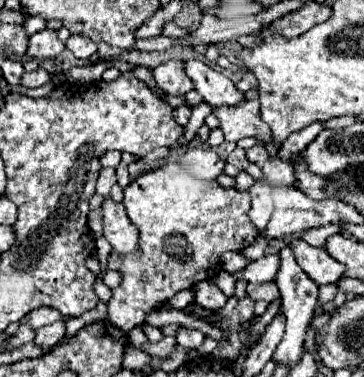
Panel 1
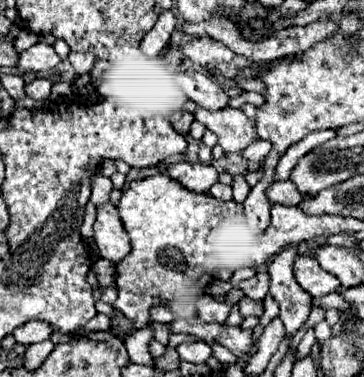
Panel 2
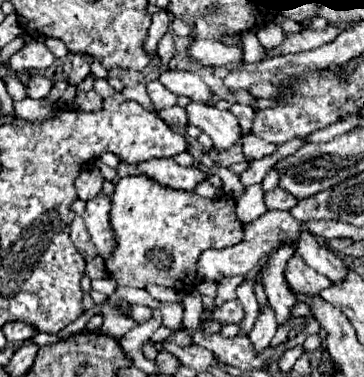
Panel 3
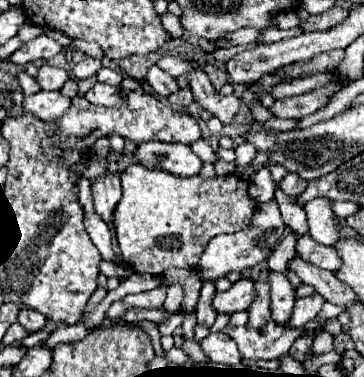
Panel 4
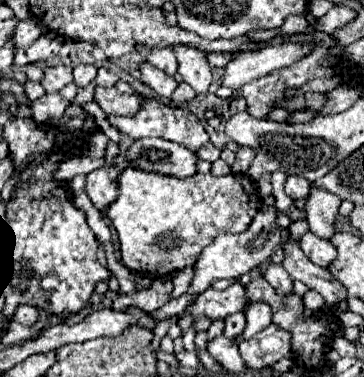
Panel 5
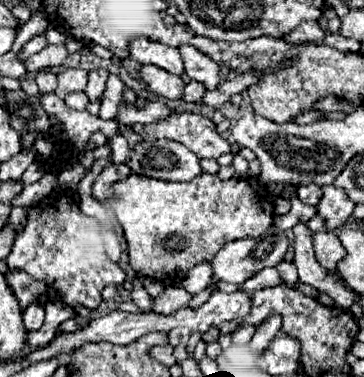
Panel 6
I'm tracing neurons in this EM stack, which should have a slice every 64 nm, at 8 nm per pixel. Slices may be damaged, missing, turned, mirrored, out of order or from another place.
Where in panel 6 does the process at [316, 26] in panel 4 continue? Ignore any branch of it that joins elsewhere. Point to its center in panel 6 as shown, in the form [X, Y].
[359, 25]

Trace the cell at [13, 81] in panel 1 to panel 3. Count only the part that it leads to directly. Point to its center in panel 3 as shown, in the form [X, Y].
[16, 89]

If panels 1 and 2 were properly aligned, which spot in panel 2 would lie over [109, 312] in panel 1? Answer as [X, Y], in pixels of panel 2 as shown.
[104, 324]

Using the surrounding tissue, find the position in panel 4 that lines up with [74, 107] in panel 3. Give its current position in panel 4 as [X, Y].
[81, 97]

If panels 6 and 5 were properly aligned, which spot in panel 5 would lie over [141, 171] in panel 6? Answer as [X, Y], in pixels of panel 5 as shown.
[130, 167]

